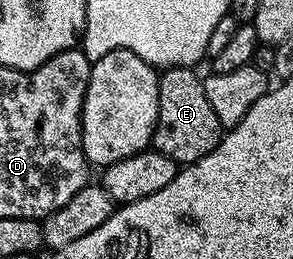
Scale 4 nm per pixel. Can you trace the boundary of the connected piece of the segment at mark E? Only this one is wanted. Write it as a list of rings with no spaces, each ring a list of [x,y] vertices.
[[[173,65],[160,73],[160,122],[152,136],[151,148],[174,159],[180,167],[202,159],[202,155],[210,155],[222,136],[218,115],[214,115],[214,107],[210,107],[210,99],[206,99],[201,74],[196,72],[195,68],[186,65]]]

